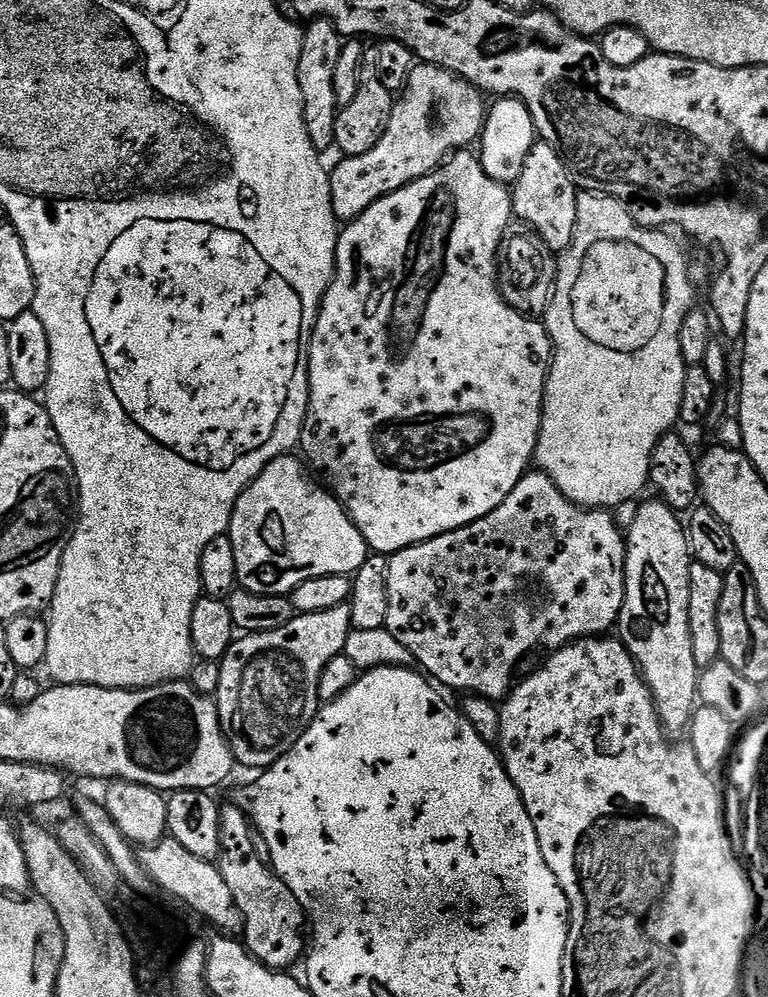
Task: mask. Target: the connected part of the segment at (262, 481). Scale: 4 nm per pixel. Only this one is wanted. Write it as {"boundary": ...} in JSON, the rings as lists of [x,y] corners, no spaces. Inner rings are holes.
{"boundary":[[[292,454],[279,456],[270,462],[266,470],[262,470],[262,474],[258,474],[258,478],[249,484],[234,506],[230,535],[234,546],[236,583],[247,592],[288,596],[299,584],[310,578],[352,576],[370,555],[369,546],[356,523],[348,517],[348,511],[327,487],[312,481],[313,473],[306,467],[305,461],[300,458],[295,460],[294,457]]]}

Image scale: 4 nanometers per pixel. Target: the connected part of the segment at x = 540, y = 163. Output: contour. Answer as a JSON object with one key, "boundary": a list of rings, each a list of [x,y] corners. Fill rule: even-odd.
{"boundary":[[[538,142],[530,150],[526,164],[522,166],[522,174],[510,188],[512,194],[512,210],[515,219],[522,224],[528,224],[546,242],[553,254],[567,250],[572,244],[578,222],[578,189],[572,181],[572,175],[566,170],[562,158],[546,143]]]}

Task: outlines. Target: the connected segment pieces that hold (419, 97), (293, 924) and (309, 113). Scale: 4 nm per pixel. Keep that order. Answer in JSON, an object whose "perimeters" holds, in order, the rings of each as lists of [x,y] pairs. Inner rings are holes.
{"perimeters":[[[[417,63],[404,91],[392,105],[392,117],[382,138],[378,138],[378,146],[366,150],[366,154],[343,157],[341,164],[331,169],[330,198],[337,221],[356,220],[374,202],[435,172],[450,154],[475,145],[484,129],[484,100],[485,93],[452,72]]],[[[231,802],[225,803],[220,809],[220,833],[218,834],[218,842],[220,843],[220,859],[218,861],[218,867],[222,878],[226,878],[226,887],[230,889],[230,894],[234,894],[234,902],[238,902],[238,910],[242,910],[242,918],[244,919],[244,930],[242,933],[242,943],[257,960],[260,960],[273,970],[288,970],[291,969],[291,964],[301,963],[302,957],[306,952],[306,913],[303,906],[298,902],[298,898],[294,898],[294,894],[290,890],[290,886],[286,886],[286,882],[282,882],[282,878],[277,876],[272,871],[269,864],[262,862],[258,859],[258,853],[254,851],[254,829],[251,820],[248,819],[248,815],[238,807],[237,804]]],[[[314,20],[304,28],[302,54],[298,58],[298,86],[302,86],[306,134],[310,134],[317,150],[331,149],[336,143],[334,122],[338,105],[334,94],[334,66],[338,66],[341,47],[340,31],[329,20]]]]}

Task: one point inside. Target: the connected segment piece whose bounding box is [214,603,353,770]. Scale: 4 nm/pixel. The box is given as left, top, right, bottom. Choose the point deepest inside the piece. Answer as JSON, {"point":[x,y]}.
{"point":[268,692]}

